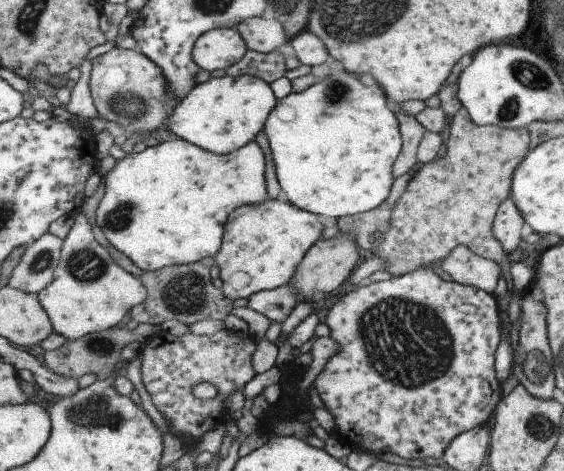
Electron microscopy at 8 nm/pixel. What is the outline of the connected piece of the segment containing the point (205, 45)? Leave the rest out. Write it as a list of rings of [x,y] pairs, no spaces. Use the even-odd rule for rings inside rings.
[[[237,28],[212,29],[196,44],[195,62],[211,73],[227,70],[240,62],[250,50]]]

